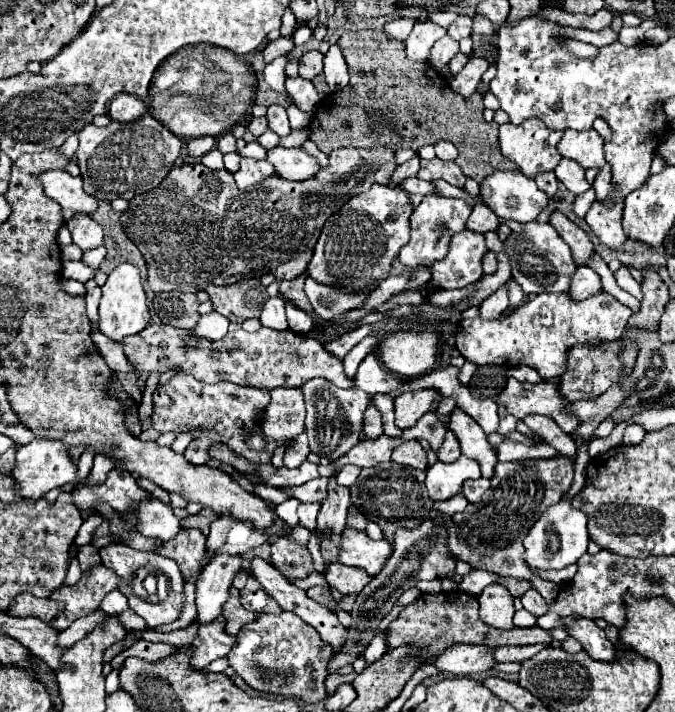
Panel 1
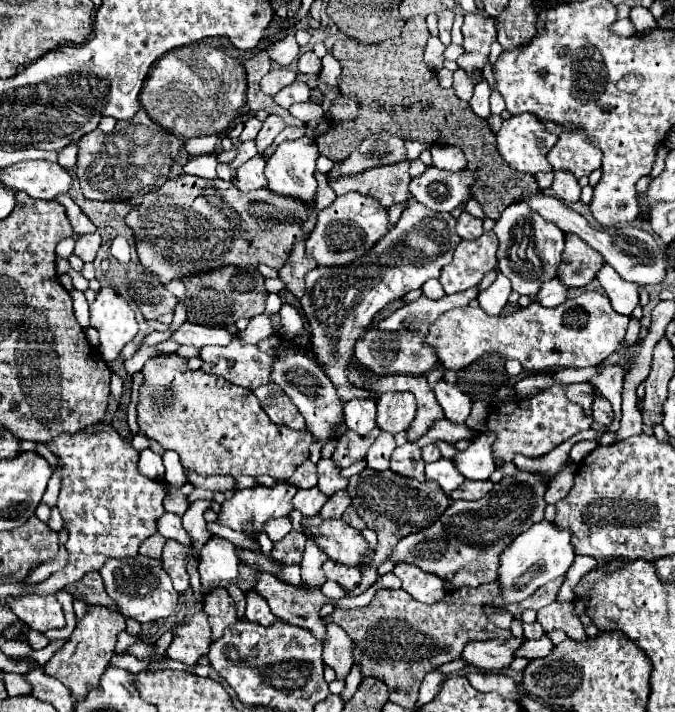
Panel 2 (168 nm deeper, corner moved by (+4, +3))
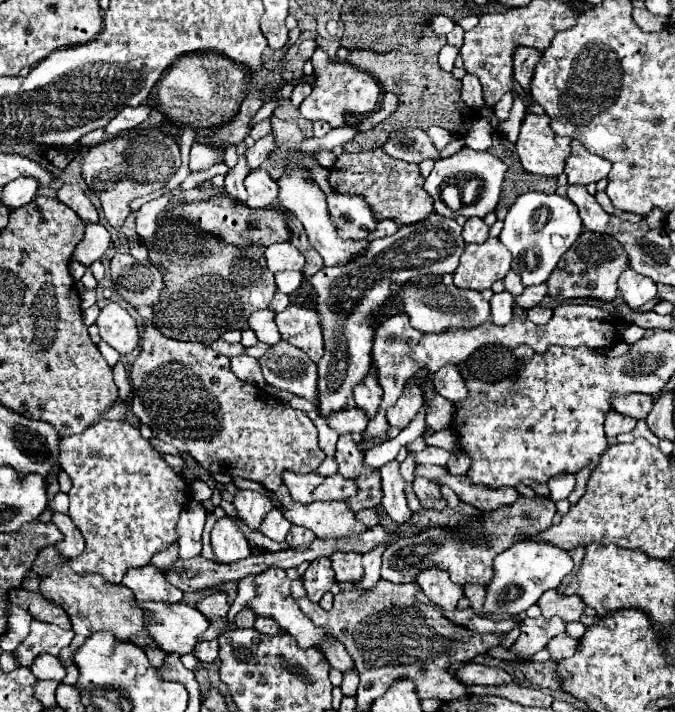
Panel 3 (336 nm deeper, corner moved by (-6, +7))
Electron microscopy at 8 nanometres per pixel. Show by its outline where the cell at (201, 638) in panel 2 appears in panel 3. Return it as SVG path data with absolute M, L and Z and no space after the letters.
M142 603L138 607L148 617L150 639L166 653L192 653L198 637L208 629L208 619L186 603Z

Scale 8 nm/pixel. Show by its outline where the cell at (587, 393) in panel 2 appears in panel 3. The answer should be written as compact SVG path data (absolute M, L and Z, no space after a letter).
M624 395L624 397L616 397L612 403L620 415L626 415L632 419L646 419L648 413L652 411L654 397L650 397L650 395Z

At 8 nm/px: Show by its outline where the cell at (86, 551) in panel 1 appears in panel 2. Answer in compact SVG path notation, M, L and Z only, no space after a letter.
M86 573L86 577L78 579L76 583L65 587L64 590L70 591L76 599L86 601L88 605L102 605L108 609L116 609L116 605L110 603L110 595L106 593L100 573Z

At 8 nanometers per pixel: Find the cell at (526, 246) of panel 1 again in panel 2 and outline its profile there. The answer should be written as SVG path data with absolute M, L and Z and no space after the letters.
M518 201L518 203L512 203L510 207L504 209L502 217L494 225L494 233L500 241L500 245L498 245L500 271L512 281L514 291L518 291L520 295L534 297L540 291L544 281L550 281L550 279L556 277L558 263L560 263L560 257L562 257L562 251L564 251L564 233L562 233L560 227L554 227L554 223L542 219L536 211L530 211L530 207L526 207L526 203Z

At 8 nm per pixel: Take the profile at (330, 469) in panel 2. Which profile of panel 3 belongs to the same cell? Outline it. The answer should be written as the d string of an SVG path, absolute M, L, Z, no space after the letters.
M350 433L338 437L336 461L338 461L338 473L342 473L346 479L356 479L356 477L372 471L372 467L368 467L364 463L364 453L358 449L358 445L354 443Z

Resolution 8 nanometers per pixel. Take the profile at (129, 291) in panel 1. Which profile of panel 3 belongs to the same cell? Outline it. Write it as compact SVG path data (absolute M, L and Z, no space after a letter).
M108 303L100 311L96 325L100 329L102 341L116 349L120 355L128 355L138 347L140 341L138 325L130 317L130 313L122 309L118 303Z

